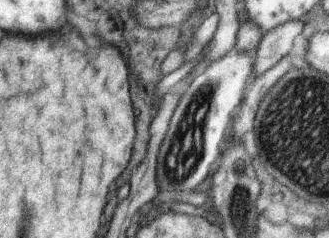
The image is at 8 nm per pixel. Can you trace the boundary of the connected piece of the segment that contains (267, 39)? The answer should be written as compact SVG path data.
M303 19L287 21L286 24L279 25L278 28L262 35L260 44L255 50L254 74L265 73L288 55L293 49L297 35L302 33L303 22Z

